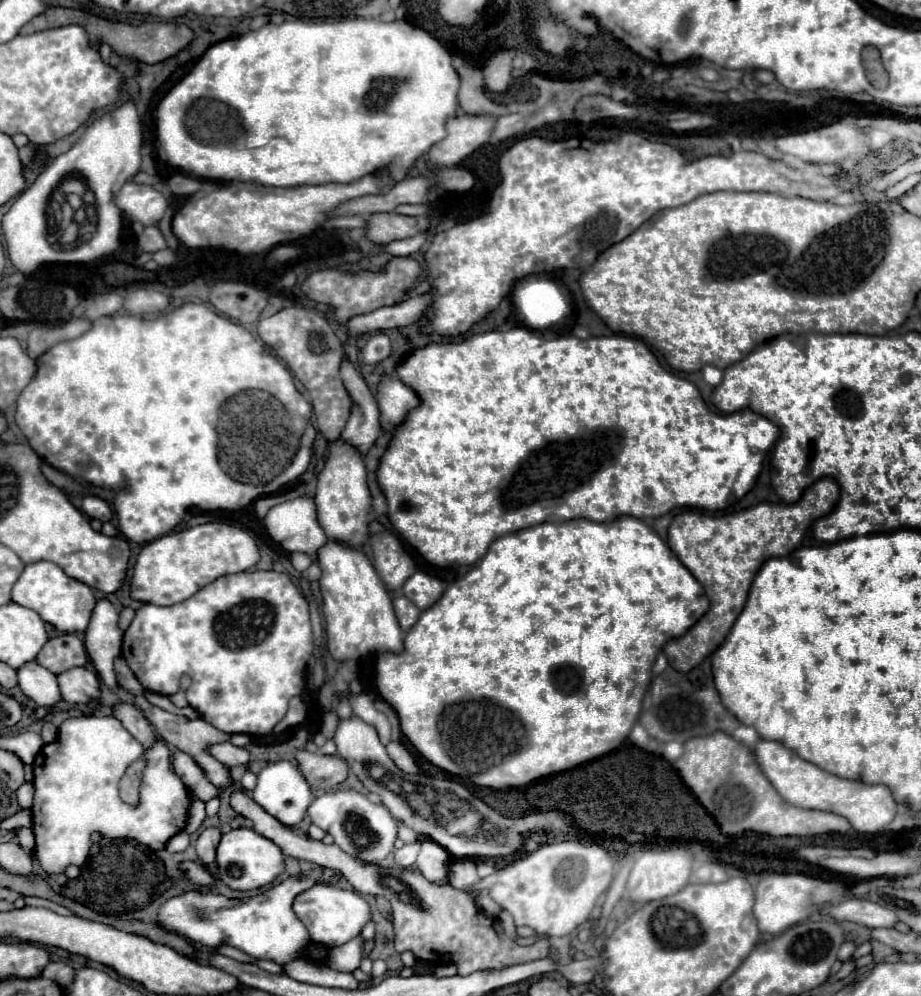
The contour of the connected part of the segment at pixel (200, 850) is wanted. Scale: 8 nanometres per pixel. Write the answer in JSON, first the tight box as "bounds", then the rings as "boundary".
{"bounds":[195,829,221,871],"boundary":[[[205,829],[197,843],[195,843],[195,851],[197,851],[197,859],[211,871],[215,871],[215,849],[219,845],[221,839],[221,831],[219,829]]]}

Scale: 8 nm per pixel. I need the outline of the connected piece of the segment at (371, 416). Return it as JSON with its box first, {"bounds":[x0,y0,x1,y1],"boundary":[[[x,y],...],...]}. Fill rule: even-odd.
{"bounds":[339,357,381,455],"boundary":[[[349,357],[343,359],[339,373],[341,373],[343,385],[353,401],[353,409],[351,409],[345,429],[341,431],[341,439],[345,443],[357,447],[365,455],[381,433],[379,407],[377,407],[377,401],[375,401],[373,393],[369,391],[365,379],[357,373],[357,369]]]}

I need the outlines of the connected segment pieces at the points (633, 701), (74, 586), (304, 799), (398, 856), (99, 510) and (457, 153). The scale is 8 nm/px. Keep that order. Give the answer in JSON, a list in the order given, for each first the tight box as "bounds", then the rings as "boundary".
[{"bounds":[375,515,709,787],"boundary":[[[619,515],[611,523],[595,523],[589,519],[539,523],[513,535],[497,537],[475,567],[471,567],[461,579],[453,581],[439,601],[423,609],[417,623],[405,635],[403,651],[379,653],[375,683],[381,697],[397,711],[403,735],[427,761],[481,787],[525,787],[539,777],[573,769],[615,751],[637,723],[643,695],[651,683],[651,665],[657,653],[669,639],[681,637],[693,623],[697,623],[707,609],[709,599],[699,581],[687,571],[687,567],[683,567],[683,563],[679,563],[667,543],[641,519]]]},{"bounds":[11,561,97,633],"boundary":[[[37,561],[25,565],[21,577],[15,581],[11,589],[11,599],[23,607],[37,611],[43,621],[51,623],[55,629],[63,633],[83,633],[87,629],[91,611],[97,601],[91,587],[87,587],[77,579],[71,579],[69,575],[63,573],[61,567],[49,561]]]},{"bounds":[253,761,313,825],"boundary":[[[275,761],[265,765],[257,775],[257,785],[253,789],[253,799],[275,819],[279,819],[283,825],[297,825],[303,815],[307,813],[309,803],[313,801],[313,791],[309,783],[303,779],[301,771],[295,771],[295,763],[289,761]]]},{"bounds":[395,843,421,867],"boundary":[[[405,843],[401,849],[395,849],[395,863],[401,867],[411,867],[417,859],[417,851],[419,851],[421,843]]]},{"bounds":[83,495,113,521],"boundary":[[[87,495],[83,499],[83,511],[93,517],[93,519],[99,519],[99,521],[111,521],[113,519],[113,509],[107,501],[103,501],[101,497],[93,497],[93,495]]]},{"bounds":[431,115,497,167],"boundary":[[[455,115],[447,119],[447,137],[431,147],[431,165],[455,167],[475,149],[489,141],[497,123],[495,115]]]}]

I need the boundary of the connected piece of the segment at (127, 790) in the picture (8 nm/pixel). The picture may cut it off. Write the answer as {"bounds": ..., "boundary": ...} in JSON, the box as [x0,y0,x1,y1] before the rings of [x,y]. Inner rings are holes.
{"bounds":[119,759,145,805],"boundary":[[[139,759],[135,763],[131,763],[125,771],[125,775],[121,777],[119,783],[119,791],[121,791],[121,799],[129,805],[137,805],[139,803],[139,783],[141,783],[141,773],[143,773],[145,761]]]}

